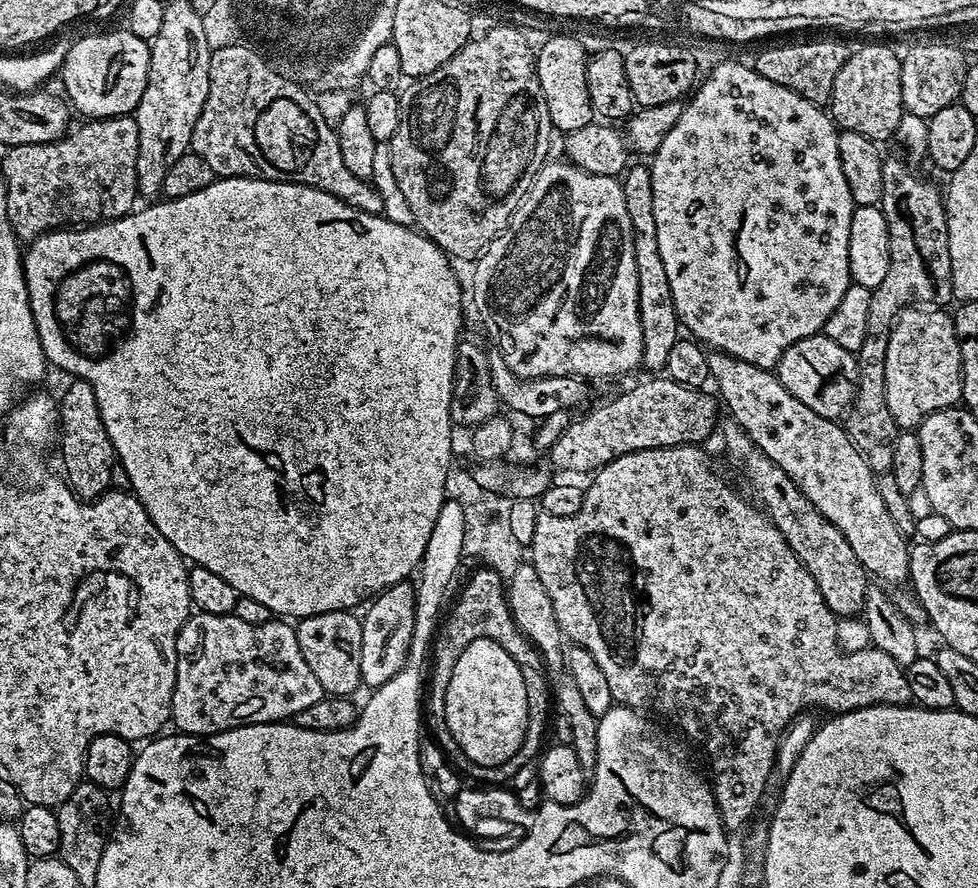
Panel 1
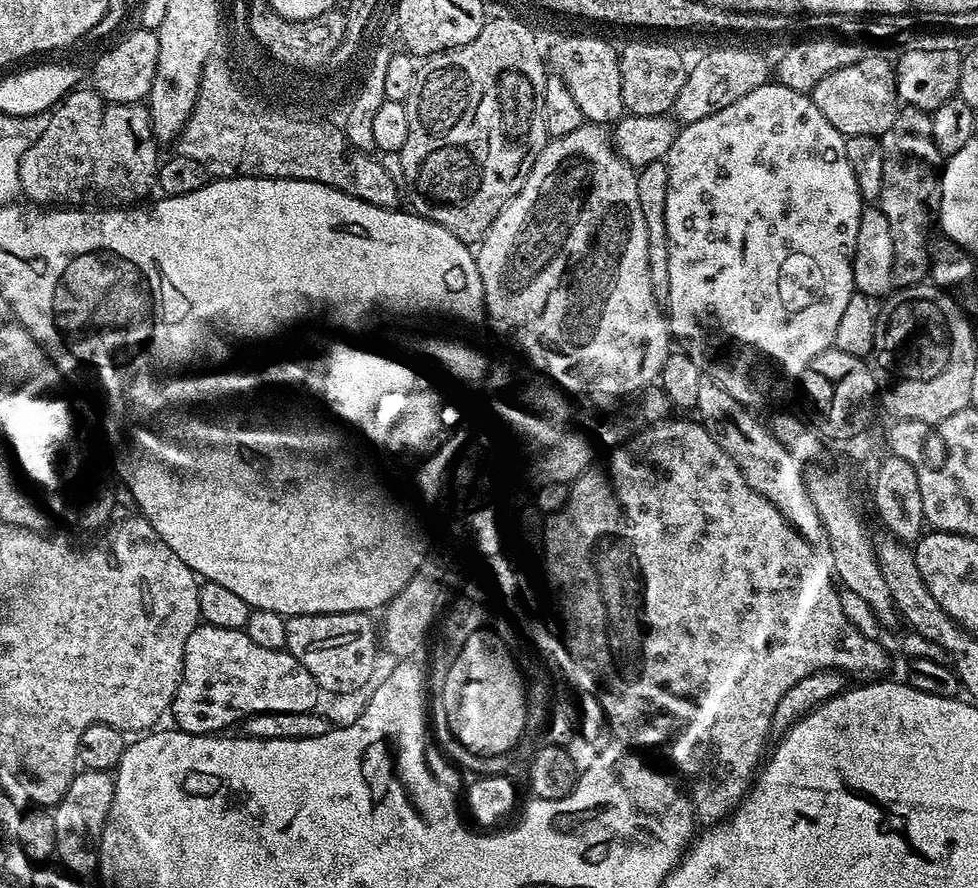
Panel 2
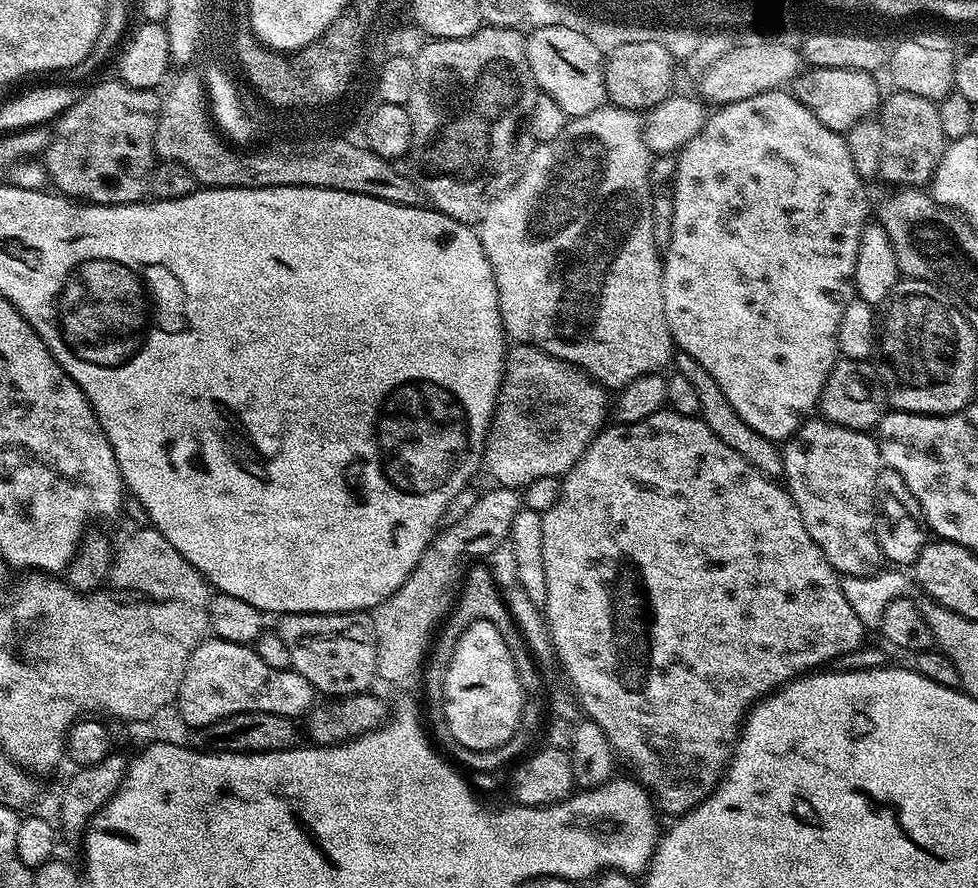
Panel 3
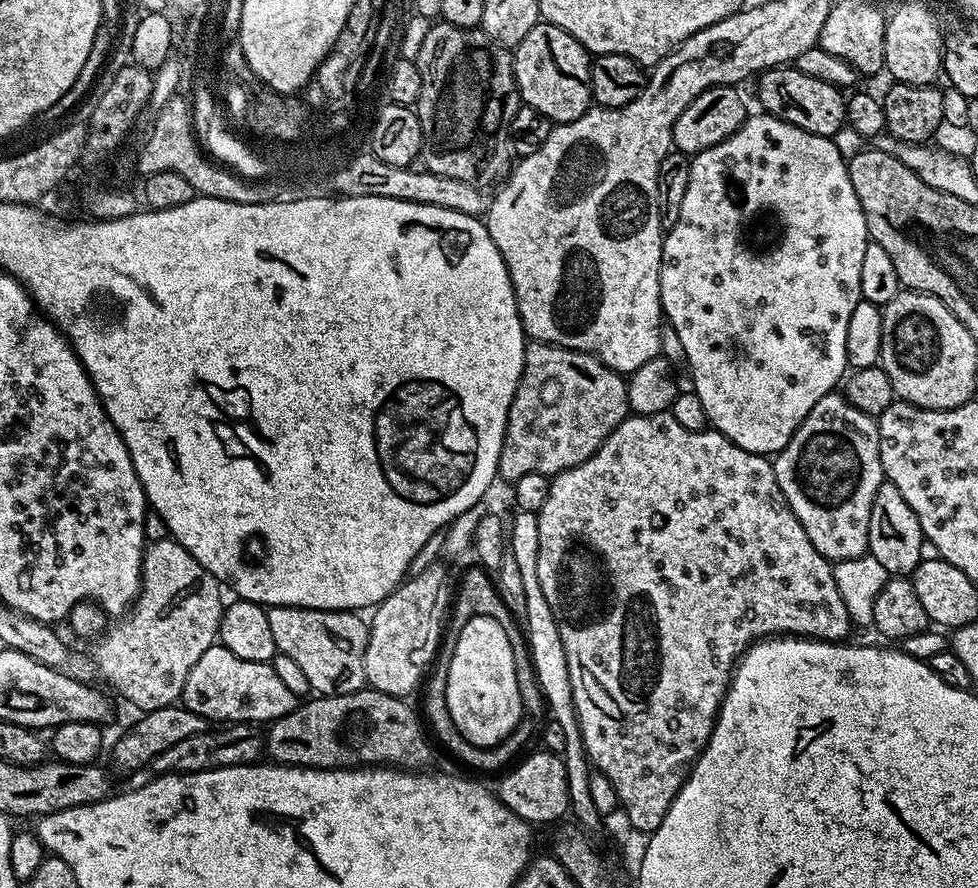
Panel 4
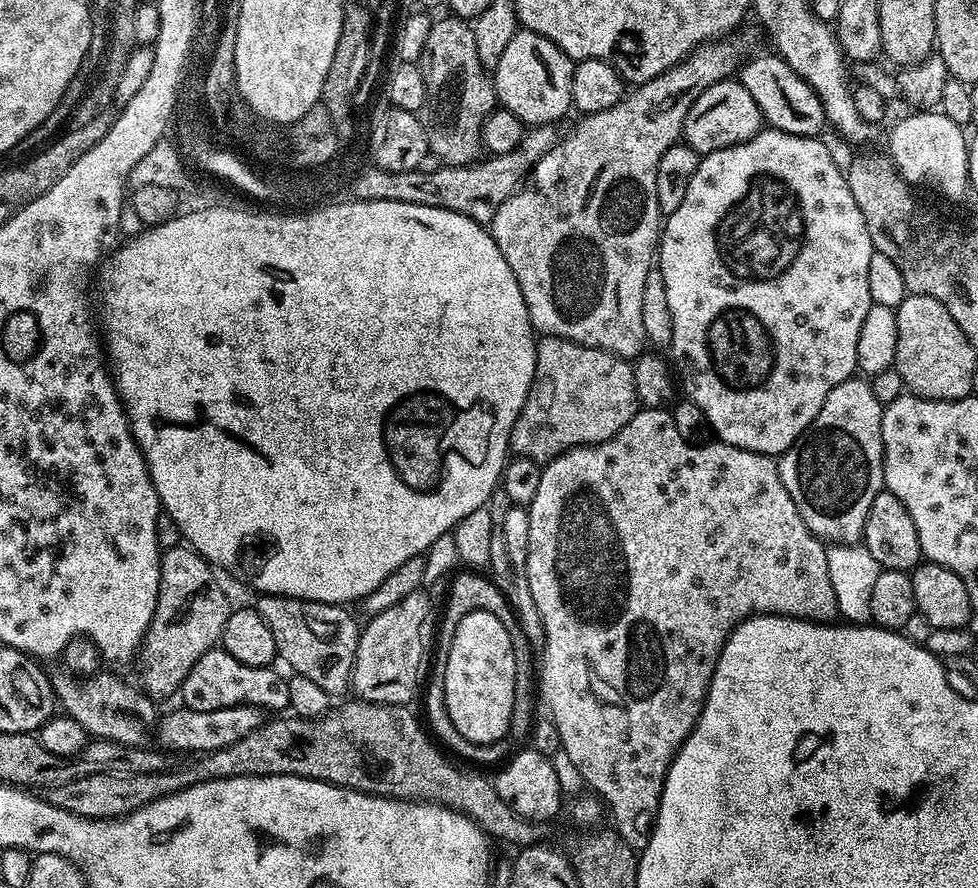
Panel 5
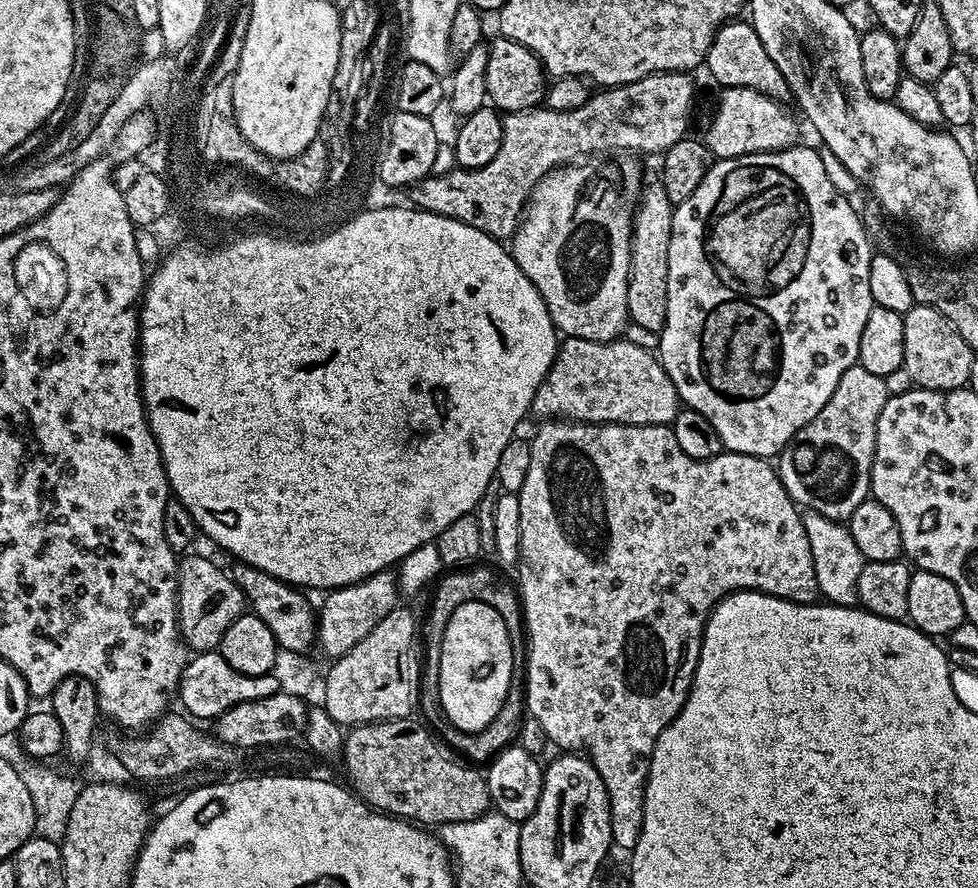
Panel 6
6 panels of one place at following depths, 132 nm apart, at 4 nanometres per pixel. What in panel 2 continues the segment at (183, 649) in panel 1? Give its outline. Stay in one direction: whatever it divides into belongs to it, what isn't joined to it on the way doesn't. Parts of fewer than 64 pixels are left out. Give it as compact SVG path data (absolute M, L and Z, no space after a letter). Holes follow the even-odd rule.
M201 623L186 638L182 678L178 682L176 697L172 699L170 716L176 719L175 727L181 732L195 736L220 734L231 724L239 725L248 716L263 712L311 712L321 688L314 682L312 675L288 651L266 649L252 642L243 630L226 630L218 626Z

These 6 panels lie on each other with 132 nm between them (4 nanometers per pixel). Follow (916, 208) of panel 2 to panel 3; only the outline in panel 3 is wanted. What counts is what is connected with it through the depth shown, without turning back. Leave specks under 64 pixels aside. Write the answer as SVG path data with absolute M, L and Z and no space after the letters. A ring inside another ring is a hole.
M899 90L893 91L891 94L893 96L885 95L883 97L882 103L878 109L878 119L882 126L882 162L880 163L879 179L881 181L885 180L885 182L888 183L888 186L911 186L914 188L924 188L925 186L931 185L936 167L944 154L946 145L944 135L942 134L942 122L938 118L938 110L936 109L937 101L918 98L918 94L906 94Z

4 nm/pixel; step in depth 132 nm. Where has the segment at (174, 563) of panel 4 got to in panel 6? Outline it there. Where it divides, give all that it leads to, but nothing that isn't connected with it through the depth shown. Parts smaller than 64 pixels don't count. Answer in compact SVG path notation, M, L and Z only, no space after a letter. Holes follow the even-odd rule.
M188 554L179 561L176 570L176 627L180 639L193 653L211 652L219 649L226 630L245 611L244 589L238 587L227 571L215 568L204 556Z

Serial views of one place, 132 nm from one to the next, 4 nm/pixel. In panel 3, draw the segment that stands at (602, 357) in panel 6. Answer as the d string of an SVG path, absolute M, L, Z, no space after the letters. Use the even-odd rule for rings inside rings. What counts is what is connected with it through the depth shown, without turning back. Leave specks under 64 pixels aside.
M513 343L504 357L504 378L500 382L500 395L496 398L496 413L484 439L483 467L497 479L499 487L523 490L534 478L565 477L591 446L595 436L605 427L604 415L609 415L605 389L581 368L559 360L535 348L532 344Z

